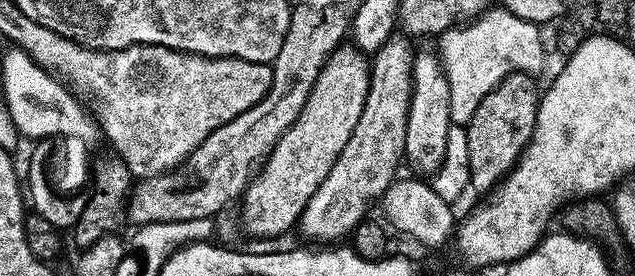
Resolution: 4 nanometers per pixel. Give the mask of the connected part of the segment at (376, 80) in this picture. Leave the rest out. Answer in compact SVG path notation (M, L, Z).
M403 33L392 34L390 40L387 41L385 47L379 49L378 53L374 56L372 64L372 75L371 75L371 87L369 99L366 101L365 111L362 113L361 123L357 125L357 129L353 133L353 137L349 141L349 145L345 147L345 151L342 152L341 159L333 167L333 171L330 172L329 179L322 184L321 190L317 191L317 194L314 195L313 199L310 200L309 207L306 208L306 211L303 213L302 218L300 219L299 231L302 231L305 238L311 241L331 241L327 243L335 243L337 239L343 238L348 234L350 236L355 230L358 230L359 226L368 218L366 217L369 205L373 200L376 201L384 196L388 190L393 186L396 179L398 178L397 171L401 161L406 156L406 137L408 135L408 119L410 119L410 107L412 103L413 95L413 71L415 65L415 59L417 54L416 47L413 47L414 41L410 36L407 36Z

